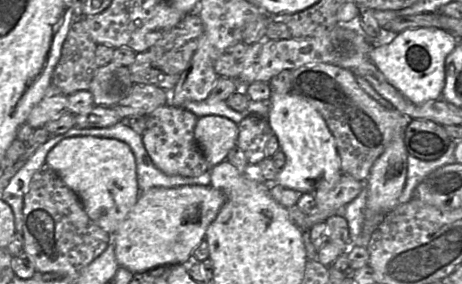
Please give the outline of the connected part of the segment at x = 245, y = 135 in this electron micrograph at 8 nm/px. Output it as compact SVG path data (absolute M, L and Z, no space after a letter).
M246 115L238 123L237 144L245 153L250 166L258 166L266 157L265 146L271 133L266 119L255 115Z

